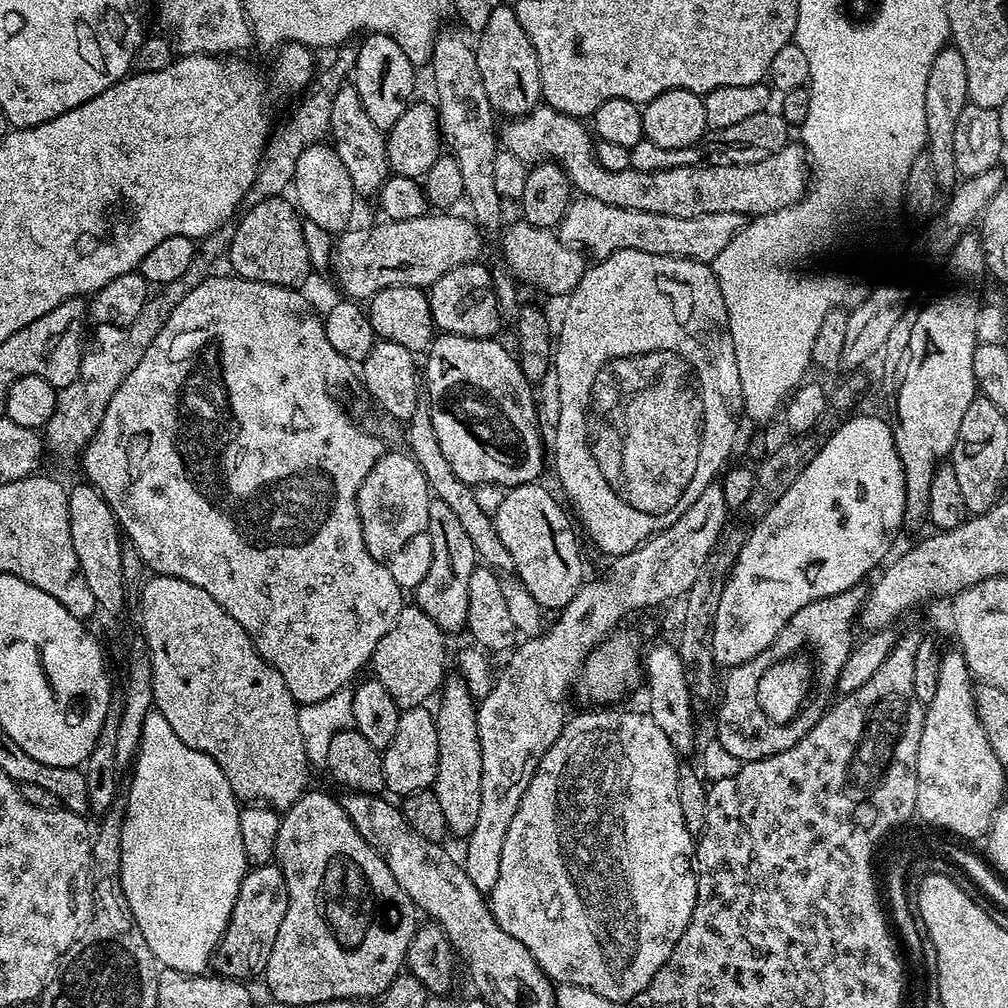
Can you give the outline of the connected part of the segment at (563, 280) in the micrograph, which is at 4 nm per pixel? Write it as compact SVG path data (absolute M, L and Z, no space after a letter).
M527 222L512 224L504 232L504 260L517 281L529 280L536 288L552 296L567 297L578 286L586 271L586 256L581 249L564 243L551 228L539 228Z

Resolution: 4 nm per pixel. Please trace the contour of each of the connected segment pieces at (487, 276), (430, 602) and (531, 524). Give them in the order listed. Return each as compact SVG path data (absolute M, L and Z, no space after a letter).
M473 262L454 266L438 278L427 289L430 302L432 323L441 333L449 336L465 336L486 340L497 335L502 313L498 306L498 298L494 294L494 282L489 265L484 262Z
M429 499L430 522L428 537L430 538L430 570L426 570L426 578L414 590L415 607L421 608L428 617L434 618L440 631L445 634L465 631L470 610L470 574L478 567L478 557L474 550L474 542L466 534L466 529L458 523L454 510L446 506L446 502Z
M543 483L519 484L516 488L509 488L502 498L502 506L498 506L495 514L498 538L502 538L502 546L510 550L510 558L514 558L515 575L534 594L534 598L545 610L559 610L578 594L581 584L586 579L584 560L580 557L580 544L576 541L576 532L568 521L569 513L543 488Z

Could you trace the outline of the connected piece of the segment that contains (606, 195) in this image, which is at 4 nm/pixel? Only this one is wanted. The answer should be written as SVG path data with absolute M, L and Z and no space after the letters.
M537 106L524 116L509 119L506 124L498 132L503 151L526 162L558 164L572 179L572 187L580 196L598 198L598 202L626 210L670 214L670 218L698 218L698 214L723 214L726 211L734 211L747 218L774 214L800 203L810 176L810 164L804 161L805 149L796 142L787 143L776 153L753 164L701 162L657 172L639 172L634 168L615 172L606 170L598 162L593 133L585 125L584 129L580 125L583 123L575 116L567 116L547 106Z

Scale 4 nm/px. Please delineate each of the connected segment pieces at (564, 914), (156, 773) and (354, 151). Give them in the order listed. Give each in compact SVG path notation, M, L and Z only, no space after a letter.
M644 710L592 711L596 712L584 712L565 723L562 734L554 746L546 750L542 762L530 778L518 802L518 810L514 810L510 830L506 830L506 843L502 845L502 866L498 869L498 882L494 882L490 893L490 907L498 926L502 926L510 938L518 938L518 942L530 950L549 980L589 988L594 990L594 994L602 994L602 998L610 998L610 1002L624 1006L630 998L634 998L634 994L647 986L658 970L662 970L666 958L670 958L678 938L682 938L694 914L698 875L694 867L694 833L686 826L686 818L682 818L682 805L678 802L678 774L682 764L674 746L670 746L670 738L666 738L666 730L662 730L662 726L658 726L658 722L654 722L654 718Z
M152 710L145 718L140 748L136 752L130 776L132 776L132 785L128 788L128 804L126 803L124 808L122 866L120 867L122 890L126 894L126 902L130 902L134 922L138 922L138 930L142 930L142 938L146 938L146 946L150 946L157 965L185 972L188 976L199 976L207 969L204 968L207 964L209 967L213 963L218 942L230 922L230 914L234 910L234 902L238 898L242 878L250 867L246 854L242 850L242 834L238 831L241 805L238 803L236 795L230 790L230 782L226 782L226 774L222 774L219 766L206 754L186 746L186 742L182 742L182 738L178 738L178 734L174 734L174 730L170 730L170 722L166 722L166 718L155 710Z
M355 83L344 84L334 97L334 107L330 114L330 143L338 158L342 158L342 166L346 166L346 174L350 174L350 182L357 197L375 197L390 175L386 154L388 142L385 133L380 132L378 126L374 126L374 122L370 122L366 115Z

